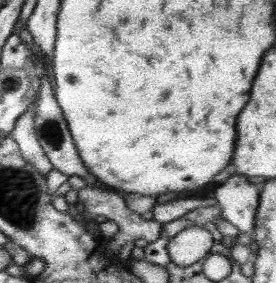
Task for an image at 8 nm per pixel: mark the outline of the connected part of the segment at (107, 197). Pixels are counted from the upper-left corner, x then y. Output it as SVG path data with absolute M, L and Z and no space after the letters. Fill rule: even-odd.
M98 183L82 189L78 211L86 217L107 219L114 221L118 225L117 233L110 238L109 247L106 249L106 253L118 253L123 245L130 241L134 242L136 239L145 239L147 243L153 243L153 241L159 239L162 230L162 224L158 221L146 220L138 213L131 211L126 206L123 193L115 192Z

